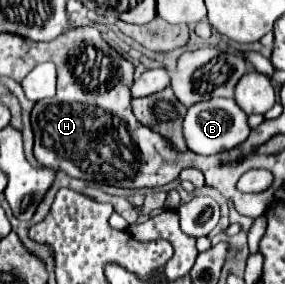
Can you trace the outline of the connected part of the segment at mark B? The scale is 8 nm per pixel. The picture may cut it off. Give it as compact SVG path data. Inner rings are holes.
M211 98L191 106L183 120L183 134L185 142L193 152L199 154L217 154L223 150L231 150L241 144L249 136L251 128L247 124L247 114L237 106L231 98Z

